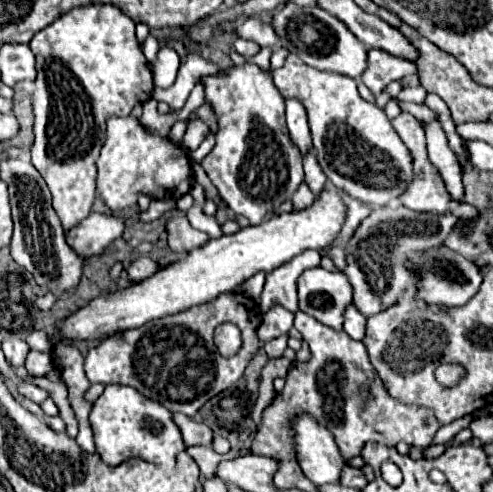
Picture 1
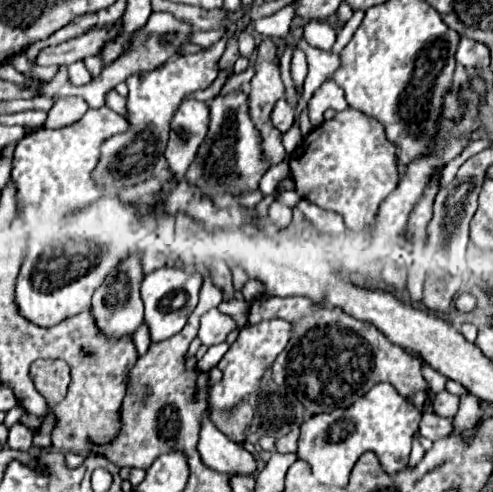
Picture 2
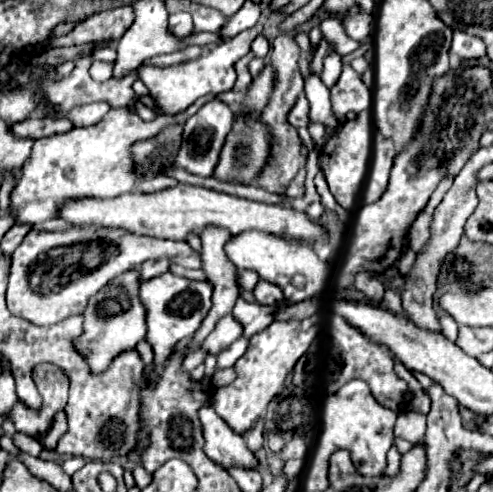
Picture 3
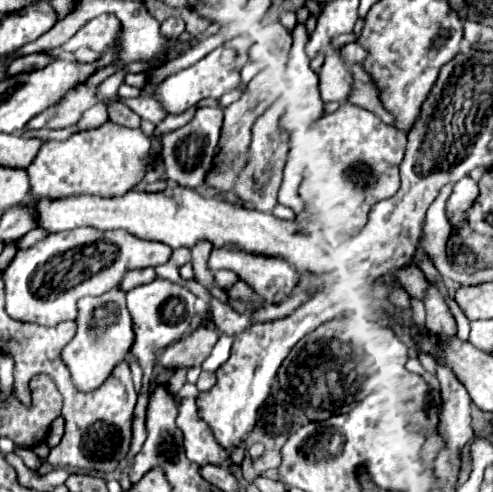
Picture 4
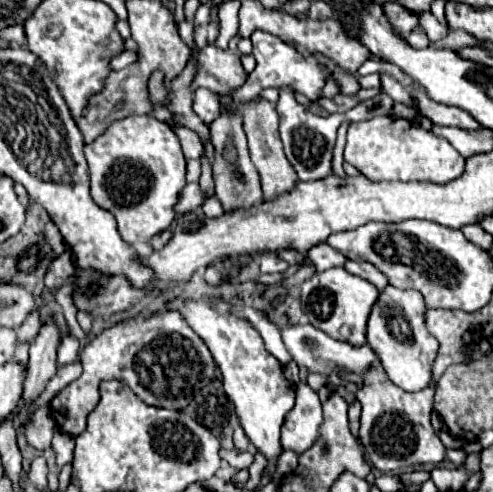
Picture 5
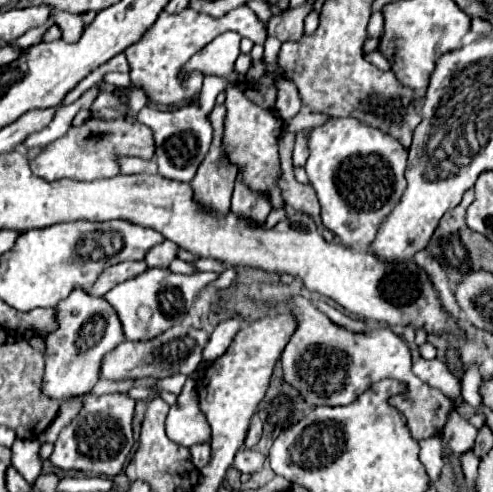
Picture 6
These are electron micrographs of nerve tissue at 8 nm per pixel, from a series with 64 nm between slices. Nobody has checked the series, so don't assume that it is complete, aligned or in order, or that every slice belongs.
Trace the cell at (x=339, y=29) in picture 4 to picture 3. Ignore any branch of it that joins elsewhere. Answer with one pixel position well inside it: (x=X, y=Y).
(x=357, y=26)

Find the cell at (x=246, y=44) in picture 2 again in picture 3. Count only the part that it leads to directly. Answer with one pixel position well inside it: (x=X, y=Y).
(x=260, y=47)

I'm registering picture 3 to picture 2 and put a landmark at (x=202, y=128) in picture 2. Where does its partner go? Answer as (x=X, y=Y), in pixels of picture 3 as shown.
(x=222, y=129)

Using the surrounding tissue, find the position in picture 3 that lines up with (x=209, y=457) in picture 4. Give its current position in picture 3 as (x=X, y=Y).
(x=226, y=451)

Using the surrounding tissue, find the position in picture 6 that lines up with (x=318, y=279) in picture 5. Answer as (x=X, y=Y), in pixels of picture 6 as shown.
(x=174, y=279)

